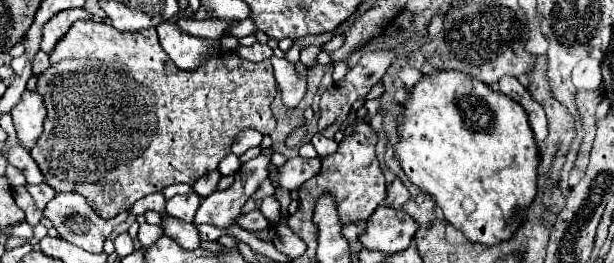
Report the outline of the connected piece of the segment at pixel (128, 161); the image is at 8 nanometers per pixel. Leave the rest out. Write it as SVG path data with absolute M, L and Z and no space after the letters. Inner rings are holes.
M78 20L76 24L72 24L72 30L68 30L68 36L64 36L64 40L60 40L60 44L54 48L54 52L50 52L50 68L38 76L36 90L44 96L48 116L44 120L44 132L42 132L40 140L36 142L36 146L32 148L30 156L40 166L42 174L44 174L44 182L48 186L52 186L56 192L76 192L76 194L84 196L88 200L90 208L104 220L114 218L122 210L130 210L130 206L136 200L140 200L152 192L162 192L170 184L190 184L192 186L200 176L218 168L218 162L230 154L230 146L242 130L254 128L262 134L270 134L276 128L276 120L270 112L270 104L276 96L276 80L274 80L274 70L272 70L270 60L254 64L254 62L240 58L234 52L216 52L216 54L208 54L204 58L204 62L200 62L198 68L184 72L184 70L176 68L176 64L172 64L172 60L168 60L168 54L164 52L164 48L160 48L156 28L148 28L148 30L140 30L140 32L120 32L114 26L108 26L104 22Z

